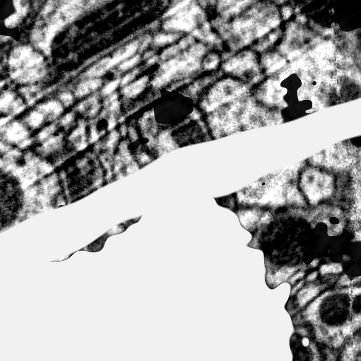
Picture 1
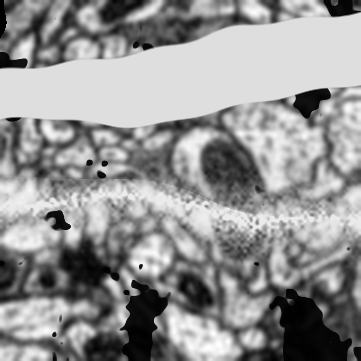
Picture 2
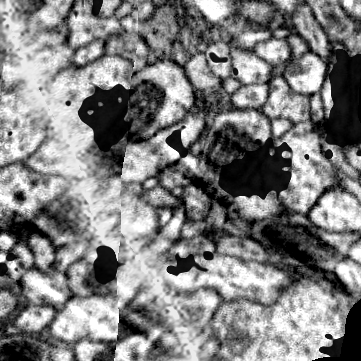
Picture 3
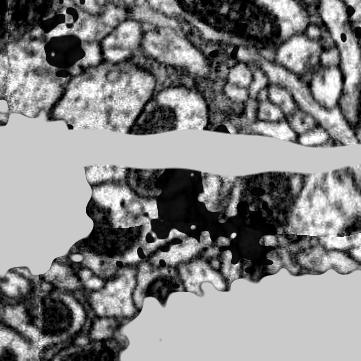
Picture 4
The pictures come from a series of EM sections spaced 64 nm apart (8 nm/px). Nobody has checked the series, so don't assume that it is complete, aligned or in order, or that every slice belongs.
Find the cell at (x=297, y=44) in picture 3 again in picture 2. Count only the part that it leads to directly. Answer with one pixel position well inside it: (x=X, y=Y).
(x=51, y=53)

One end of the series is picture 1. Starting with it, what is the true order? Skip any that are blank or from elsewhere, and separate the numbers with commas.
1, 4, 2, 3

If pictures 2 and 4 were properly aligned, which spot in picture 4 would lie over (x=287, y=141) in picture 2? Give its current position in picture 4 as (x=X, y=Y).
(x=92, y=105)

